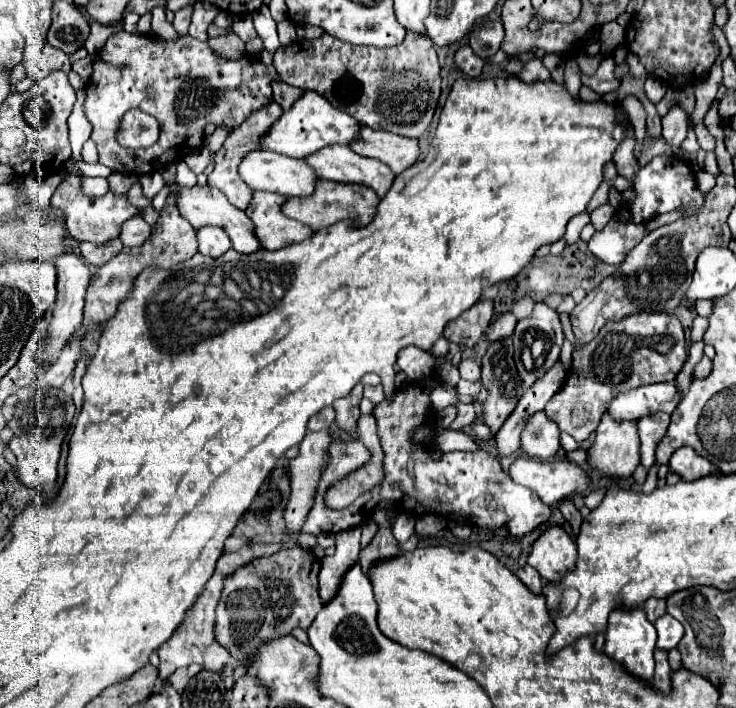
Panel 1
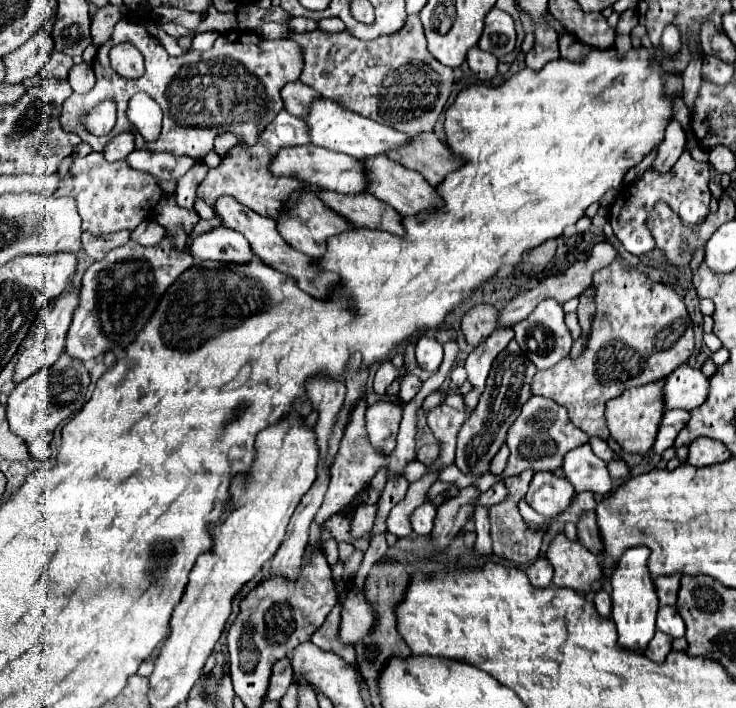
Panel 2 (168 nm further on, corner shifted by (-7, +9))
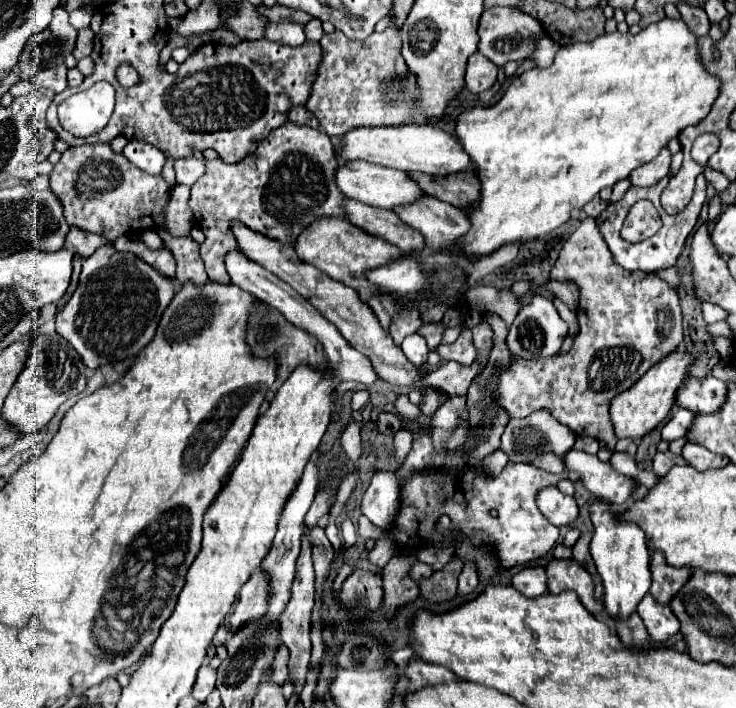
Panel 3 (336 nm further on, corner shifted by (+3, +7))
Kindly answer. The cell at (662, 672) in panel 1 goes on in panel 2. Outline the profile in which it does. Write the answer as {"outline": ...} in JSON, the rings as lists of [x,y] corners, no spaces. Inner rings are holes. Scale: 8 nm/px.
{"outline":[[[660,630],[654,634],[654,638],[650,640],[650,644],[648,644],[648,648],[644,650],[644,656],[648,656],[650,660],[654,660],[654,662],[664,662],[666,660],[666,656],[668,656],[668,652],[672,650],[672,638],[668,636],[668,634],[662,634]]]}

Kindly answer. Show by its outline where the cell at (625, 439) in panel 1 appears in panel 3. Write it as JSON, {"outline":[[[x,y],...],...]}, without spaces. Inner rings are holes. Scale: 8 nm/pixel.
{"outline":[[[672,352],[670,356],[660,360],[652,368],[652,372],[646,372],[634,386],[616,394],[610,404],[610,418],[612,418],[612,426],[614,426],[616,436],[638,440],[638,438],[646,436],[648,432],[652,432],[668,416],[670,408],[674,406],[674,394],[680,388],[680,384],[686,380],[686,376],[688,376],[686,368],[690,364],[692,364],[690,354]]]}

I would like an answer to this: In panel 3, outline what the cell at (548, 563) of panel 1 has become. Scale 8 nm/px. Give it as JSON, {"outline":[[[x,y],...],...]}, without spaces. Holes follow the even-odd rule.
{"outline":[[[568,558],[568,560],[550,560],[546,566],[546,576],[548,576],[548,592],[550,594],[560,594],[564,590],[574,590],[580,598],[580,602],[590,610],[596,612],[602,608],[600,602],[594,598],[594,580],[588,574],[588,570]]]}

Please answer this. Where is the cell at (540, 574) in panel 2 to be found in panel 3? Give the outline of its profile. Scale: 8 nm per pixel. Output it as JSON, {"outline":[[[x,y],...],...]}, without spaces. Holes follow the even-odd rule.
{"outline":[[[534,566],[534,568],[524,568],[518,574],[514,574],[512,578],[512,586],[522,592],[528,598],[536,598],[546,594],[546,574],[542,566]]]}

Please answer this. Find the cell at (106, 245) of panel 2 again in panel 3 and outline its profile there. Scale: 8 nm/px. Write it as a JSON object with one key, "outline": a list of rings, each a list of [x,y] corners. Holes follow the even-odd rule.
{"outline":[[[70,228],[66,240],[68,240],[68,242],[74,246],[74,250],[76,250],[80,256],[84,256],[84,258],[88,258],[90,254],[94,254],[96,248],[108,244],[108,240],[104,240],[104,236],[92,234],[92,232],[84,232],[84,230],[80,230],[80,228]]]}

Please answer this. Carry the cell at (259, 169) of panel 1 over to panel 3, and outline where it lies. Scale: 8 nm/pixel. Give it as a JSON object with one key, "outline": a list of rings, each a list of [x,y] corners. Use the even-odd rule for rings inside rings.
{"outline":[[[364,160],[340,164],[334,172],[334,180],[336,180],[336,186],[340,188],[340,192],[346,198],[358,200],[358,202],[368,204],[368,206],[388,208],[388,210],[394,208],[394,206],[400,206],[400,204],[410,204],[412,200],[416,200],[416,196],[422,194],[422,190],[416,186],[416,182],[412,182],[408,178],[406,172],[386,168],[386,166],[378,166],[378,164],[370,164],[370,162],[364,162]]]}

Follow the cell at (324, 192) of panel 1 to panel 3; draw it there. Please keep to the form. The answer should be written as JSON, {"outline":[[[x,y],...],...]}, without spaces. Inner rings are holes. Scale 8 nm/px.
{"outline":[[[350,198],[344,200],[342,208],[346,212],[344,218],[348,222],[352,222],[354,226],[362,228],[372,236],[378,236],[382,240],[388,240],[390,244],[396,244],[402,252],[414,252],[424,248],[424,238],[420,236],[420,232],[402,224],[402,220],[398,220],[398,216],[392,210],[374,208]]]}

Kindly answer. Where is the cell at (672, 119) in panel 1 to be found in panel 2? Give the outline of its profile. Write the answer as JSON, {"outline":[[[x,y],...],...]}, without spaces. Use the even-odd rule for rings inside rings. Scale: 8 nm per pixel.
{"outline":[[[670,122],[670,126],[666,128],[666,136],[664,136],[664,142],[662,146],[658,148],[658,154],[656,154],[656,160],[652,162],[652,168],[660,174],[668,172],[676,160],[680,158],[680,154],[686,150],[686,134],[680,126],[680,122]]]}

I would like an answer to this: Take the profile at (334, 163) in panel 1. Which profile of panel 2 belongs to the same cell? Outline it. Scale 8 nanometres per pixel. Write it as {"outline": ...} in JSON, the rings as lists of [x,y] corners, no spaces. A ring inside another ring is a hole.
{"outline":[[[378,156],[378,158],[366,158],[366,168],[370,174],[370,184],[368,184],[368,192],[374,194],[376,198],[380,198],[382,202],[386,202],[388,206],[392,206],[402,218],[408,216],[418,216],[426,210],[440,210],[444,206],[442,198],[436,194],[436,190],[422,178],[422,174],[408,170],[404,166],[400,166],[398,162],[390,160],[388,156]]]}

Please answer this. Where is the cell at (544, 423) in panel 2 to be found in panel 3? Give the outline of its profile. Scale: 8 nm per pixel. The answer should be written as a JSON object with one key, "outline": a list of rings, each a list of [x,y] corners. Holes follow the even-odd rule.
{"outline":[[[544,408],[540,412],[532,412],[532,416],[520,418],[520,420],[510,420],[504,434],[502,434],[502,444],[500,450],[508,456],[508,460],[512,462],[532,462],[536,460],[536,456],[542,456],[544,452],[556,452],[556,456],[564,456],[572,446],[574,446],[574,432],[560,424],[550,412],[544,412]]]}

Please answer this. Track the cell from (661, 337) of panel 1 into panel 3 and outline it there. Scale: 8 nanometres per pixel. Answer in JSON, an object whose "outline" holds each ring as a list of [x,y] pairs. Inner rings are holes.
{"outline":[[[586,218],[580,228],[566,240],[550,272],[550,280],[578,284],[580,332],[568,352],[560,352],[556,356],[550,356],[548,360],[522,360],[512,356],[512,368],[500,374],[494,396],[512,418],[522,418],[534,410],[548,408],[558,422],[572,428],[578,436],[594,436],[596,440],[602,440],[610,450],[614,450],[618,438],[614,436],[614,428],[608,416],[610,400],[618,392],[630,388],[636,380],[640,380],[654,364],[658,364],[658,360],[678,350],[682,342],[682,312],[678,304],[678,294],[672,286],[668,286],[654,274],[628,272],[620,268],[612,260],[612,254],[604,244],[604,238],[600,236],[594,218]]]}

